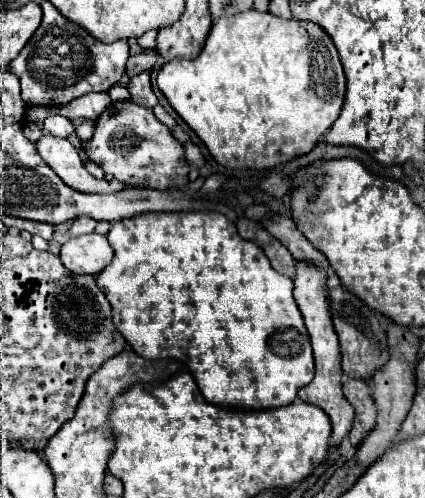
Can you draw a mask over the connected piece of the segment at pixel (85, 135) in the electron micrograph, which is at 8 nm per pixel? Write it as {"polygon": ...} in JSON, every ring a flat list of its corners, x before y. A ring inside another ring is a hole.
{"polygon":[[83,120,81,124,75,126,75,134,77,134,77,138,79,138,83,144,91,140,93,130,95,130,95,122,93,122,93,120]]}

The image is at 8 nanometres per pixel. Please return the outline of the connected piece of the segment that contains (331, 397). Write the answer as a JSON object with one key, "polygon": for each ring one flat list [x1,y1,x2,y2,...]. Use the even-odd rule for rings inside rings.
{"polygon":[[299,262,297,264,297,274,295,274,295,300,299,304,299,310,305,318,305,326,309,330,309,338,313,344,313,356,315,356,315,378,311,384,299,388,299,398,303,402,311,402,315,406,319,406,321,410,327,412,333,432,331,432,331,444,329,448,337,448,341,444,341,440,349,434,351,422,353,422,353,408,347,404,343,392,341,392,341,378,343,378,343,370,341,370,341,352,339,352,339,340,337,334,333,332,333,322,329,320,329,302,325,300,325,272,319,272,317,268,311,268,309,264]]}

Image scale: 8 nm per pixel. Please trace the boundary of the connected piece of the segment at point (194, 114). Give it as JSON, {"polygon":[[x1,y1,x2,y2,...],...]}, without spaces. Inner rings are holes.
{"polygon":[[255,8,237,12,231,16,221,16,213,24,203,50,195,58,175,58,175,60,169,60,167,64,161,66,161,70,157,74,157,86,165,94,165,98,173,106,173,110,201,138,201,142,207,146,211,156,225,168,271,168,271,166,285,164,299,154,309,152,323,138,323,134,331,128,331,124,337,120,341,106,343,106,343,100,345,100,345,92,347,92,347,80,345,80,345,72,343,72,343,66,339,60,339,52,337,52,331,36,325,32,325,28,321,28,315,22,295,20,295,18,287,20,287,18,275,16,271,12,259,12]]}

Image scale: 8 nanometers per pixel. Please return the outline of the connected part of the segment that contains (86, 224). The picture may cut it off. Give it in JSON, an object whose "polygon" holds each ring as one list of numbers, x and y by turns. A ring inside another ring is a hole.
{"polygon":[[79,216,73,220,73,226,71,226,71,236,81,236,81,234,89,234,89,232,95,232,95,226,97,226,97,220,93,220,91,216]]}

